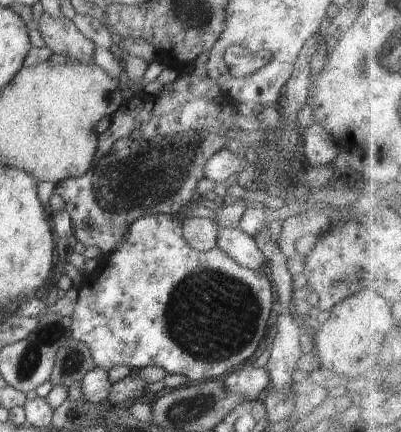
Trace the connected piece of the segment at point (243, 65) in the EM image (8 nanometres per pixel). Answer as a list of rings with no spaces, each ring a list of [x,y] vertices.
[[[233,45],[227,48],[225,59],[227,65],[233,67],[237,77],[245,77],[255,73],[259,68],[265,67],[271,61],[273,53],[270,50],[250,50],[243,45]]]

